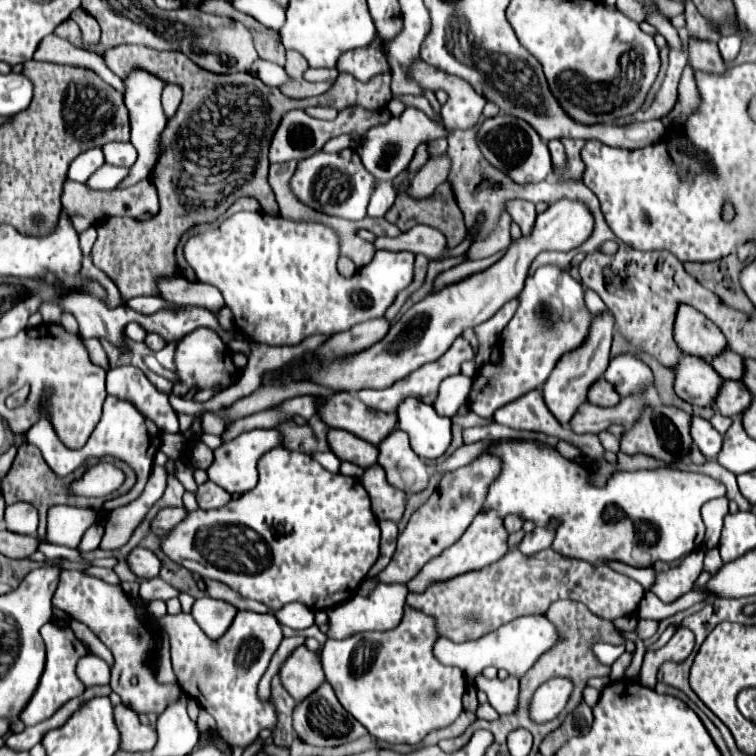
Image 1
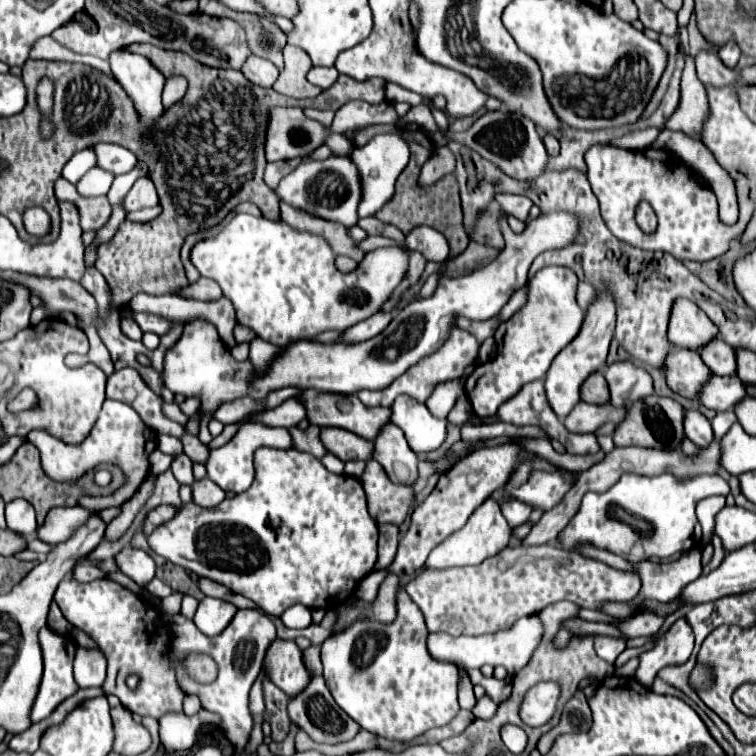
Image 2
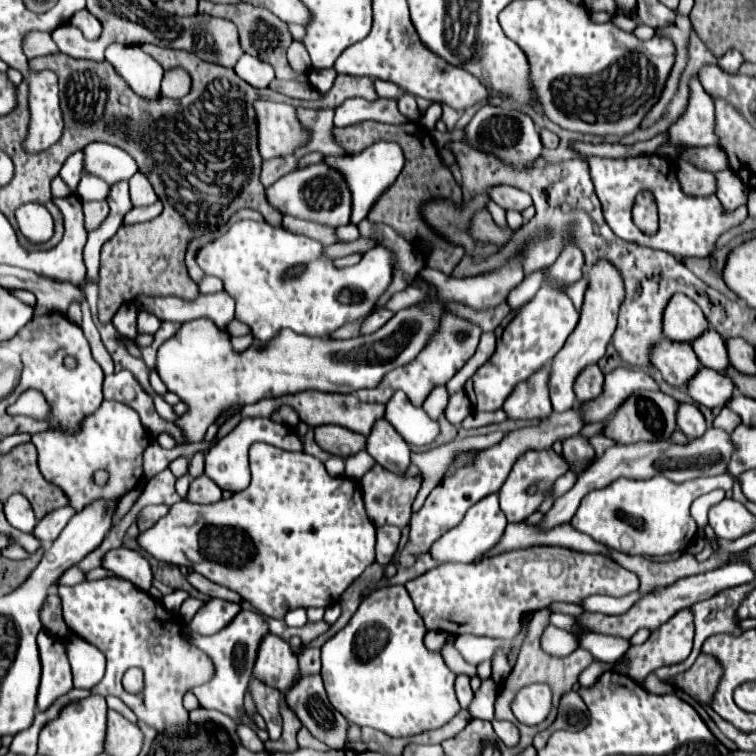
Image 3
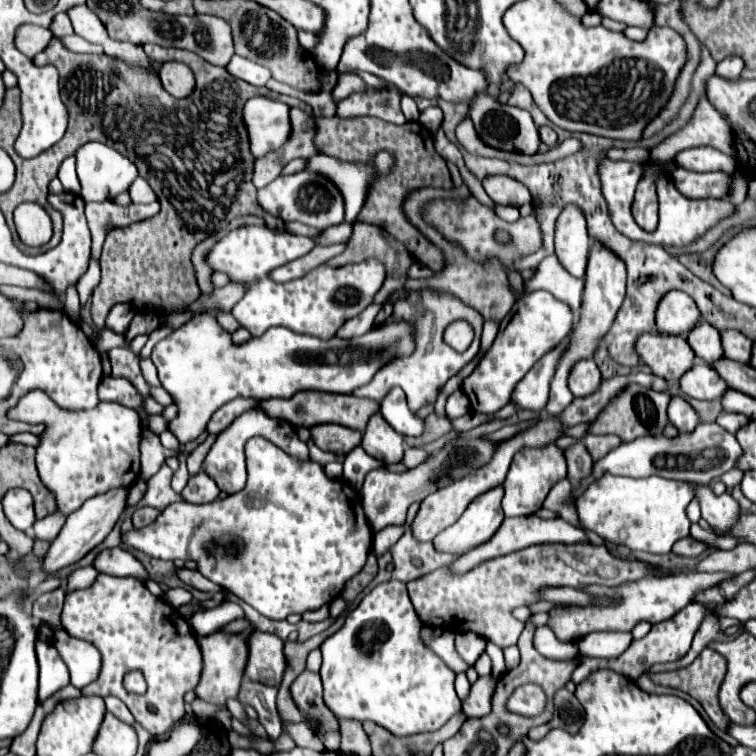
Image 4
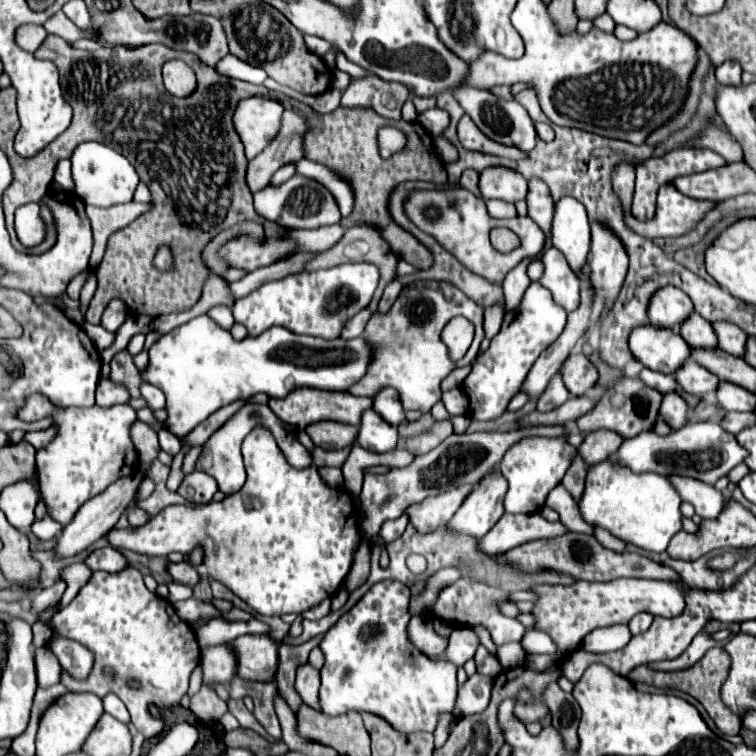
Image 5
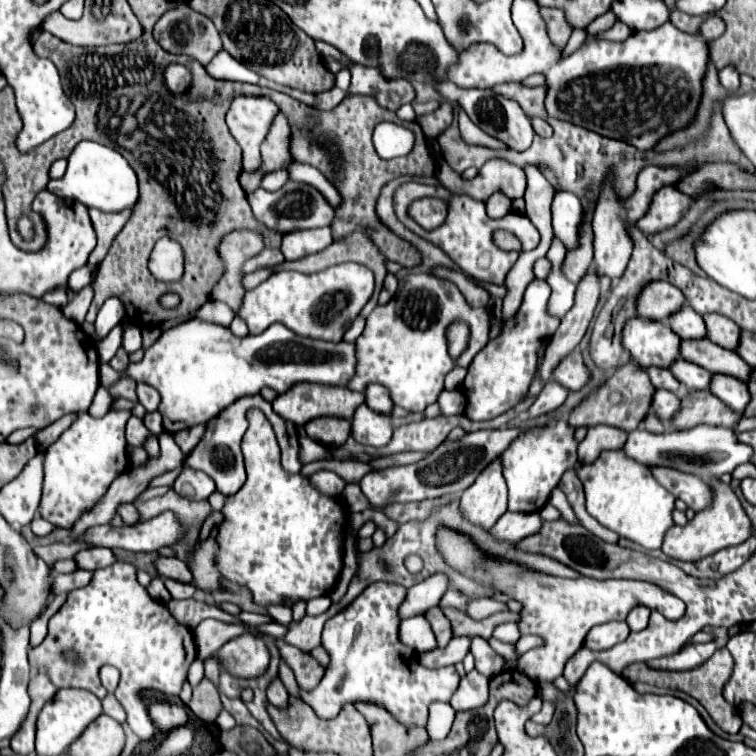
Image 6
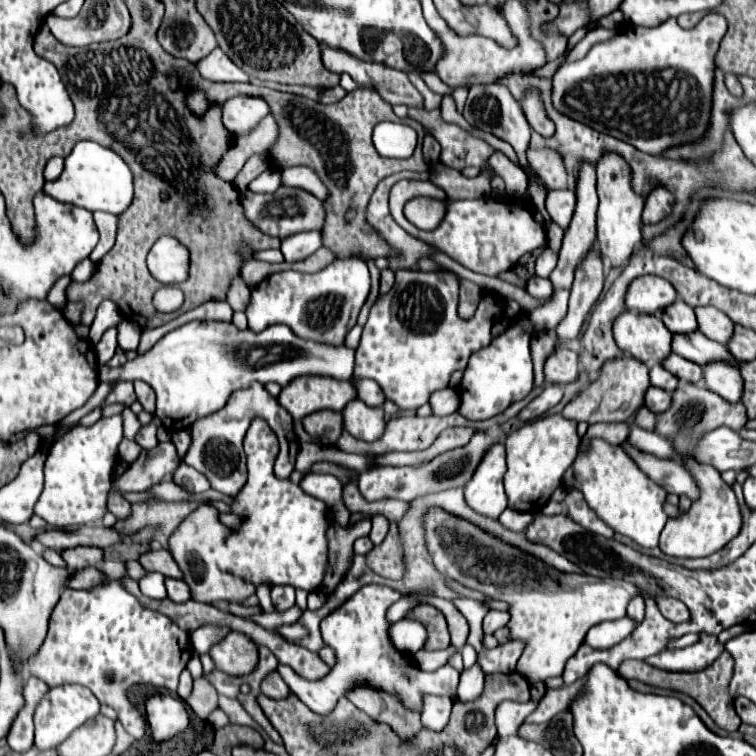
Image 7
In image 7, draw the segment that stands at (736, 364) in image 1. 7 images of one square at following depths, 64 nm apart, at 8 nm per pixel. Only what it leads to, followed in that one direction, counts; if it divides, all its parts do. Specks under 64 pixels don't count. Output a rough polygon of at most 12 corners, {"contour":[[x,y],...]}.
{"contour":[[680,298],[660,312],[670,332],[696,330],[692,306]]}

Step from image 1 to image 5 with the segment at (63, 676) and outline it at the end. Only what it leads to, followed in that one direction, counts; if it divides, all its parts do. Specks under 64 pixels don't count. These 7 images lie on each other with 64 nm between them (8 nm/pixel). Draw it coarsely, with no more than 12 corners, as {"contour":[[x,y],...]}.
{"contour":[[44,648],[36,650],[40,686],[60,680],[60,662]]}

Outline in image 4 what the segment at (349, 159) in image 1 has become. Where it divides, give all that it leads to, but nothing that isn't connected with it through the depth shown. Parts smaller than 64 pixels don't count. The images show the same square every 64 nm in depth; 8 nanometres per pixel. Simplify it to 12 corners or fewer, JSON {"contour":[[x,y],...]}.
{"contour":[[306,170],[258,190],[284,222],[318,230],[344,222],[344,200]]}

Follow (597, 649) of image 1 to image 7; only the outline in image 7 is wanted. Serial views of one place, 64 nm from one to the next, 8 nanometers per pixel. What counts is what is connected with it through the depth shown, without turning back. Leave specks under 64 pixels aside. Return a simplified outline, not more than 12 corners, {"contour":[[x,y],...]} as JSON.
{"contour":[[628,616],[600,622],[584,642],[592,648],[612,648],[628,638],[636,622]]}

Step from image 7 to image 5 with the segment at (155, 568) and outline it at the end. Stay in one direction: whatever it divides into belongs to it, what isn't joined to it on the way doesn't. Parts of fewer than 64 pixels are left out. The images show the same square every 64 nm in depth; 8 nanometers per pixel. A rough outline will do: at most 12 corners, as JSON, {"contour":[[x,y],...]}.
{"contour":[[168,562],[166,572],[180,584],[196,586],[200,574],[188,562]]}

